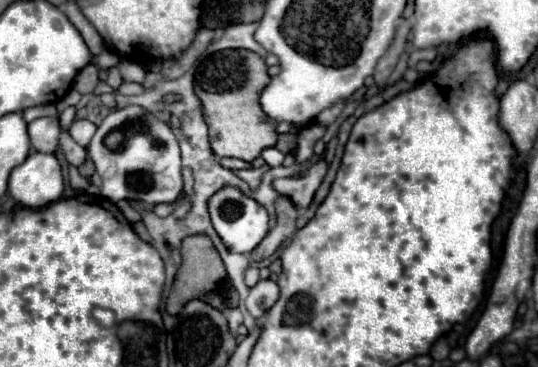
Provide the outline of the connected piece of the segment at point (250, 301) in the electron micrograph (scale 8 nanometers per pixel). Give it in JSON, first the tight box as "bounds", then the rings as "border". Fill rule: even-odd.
{"bounds":[246,280,278,320],"border":[[[260,280],[246,298],[246,308],[252,314],[252,318],[260,320],[278,300],[278,284],[274,280]]]}

